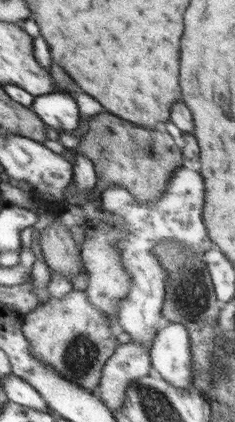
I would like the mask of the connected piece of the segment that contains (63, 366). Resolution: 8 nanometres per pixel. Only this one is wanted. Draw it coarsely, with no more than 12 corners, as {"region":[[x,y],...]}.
{"region":[[86,290],[24,316],[34,354],[93,391],[118,349]]}

